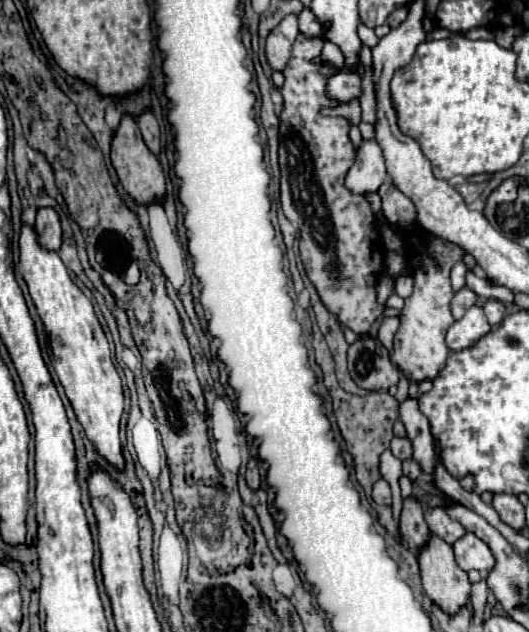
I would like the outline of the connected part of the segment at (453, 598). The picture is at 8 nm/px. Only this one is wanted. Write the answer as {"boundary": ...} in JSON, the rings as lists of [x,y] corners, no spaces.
{"boundary":[[[430,533],[428,541],[424,543],[424,547],[418,553],[418,563],[420,563],[420,571],[422,571],[424,591],[436,605],[440,605],[450,615],[454,615],[462,605],[466,605],[468,595],[470,595],[470,579],[468,579],[468,573],[458,567],[454,553],[452,553],[452,545],[444,543],[440,537]]]}

